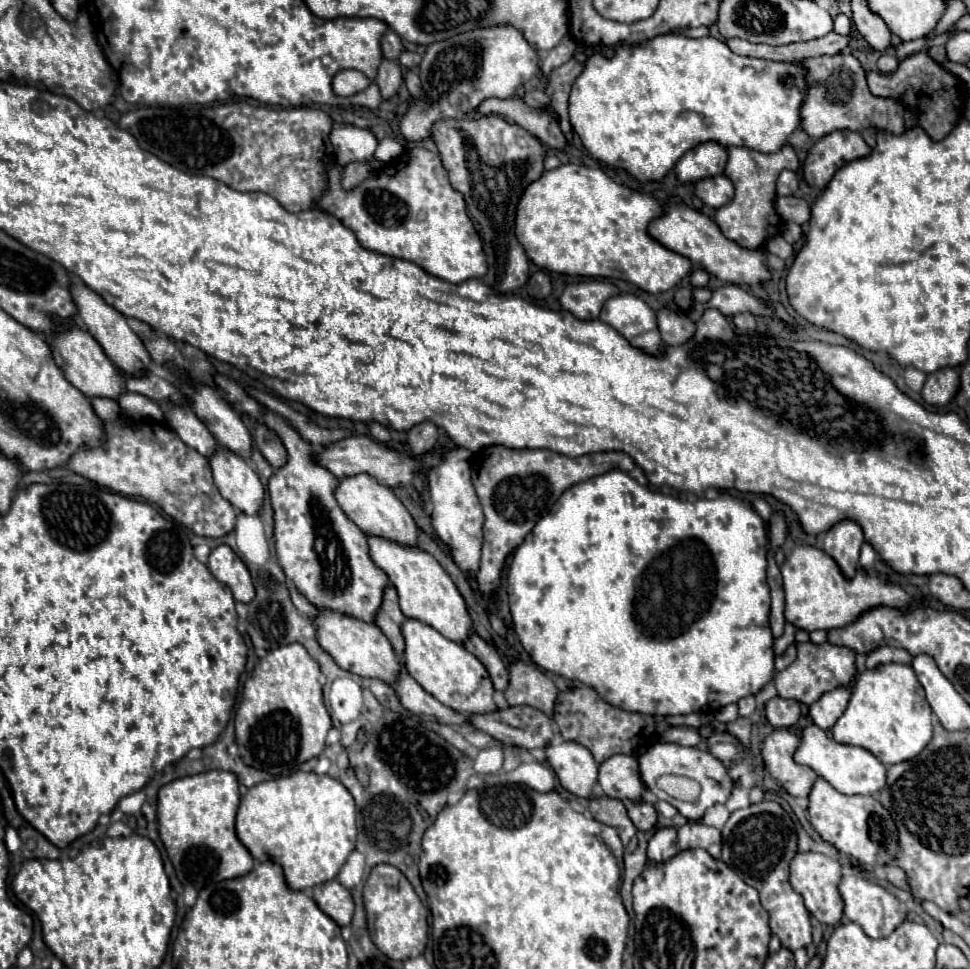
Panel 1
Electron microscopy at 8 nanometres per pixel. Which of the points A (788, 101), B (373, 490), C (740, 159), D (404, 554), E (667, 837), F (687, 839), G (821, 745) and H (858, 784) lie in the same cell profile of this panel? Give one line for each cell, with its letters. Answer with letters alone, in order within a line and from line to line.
A
B
C
D
E
F
G H

